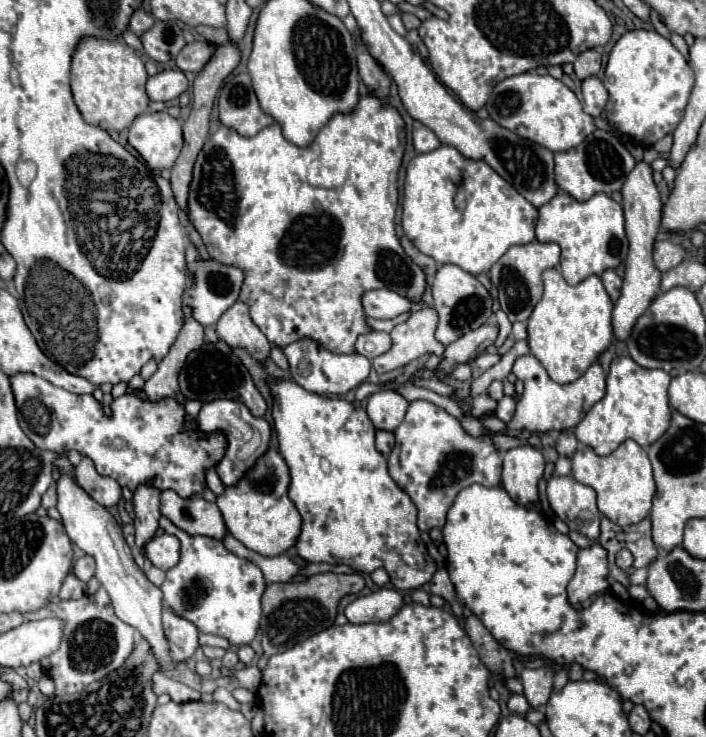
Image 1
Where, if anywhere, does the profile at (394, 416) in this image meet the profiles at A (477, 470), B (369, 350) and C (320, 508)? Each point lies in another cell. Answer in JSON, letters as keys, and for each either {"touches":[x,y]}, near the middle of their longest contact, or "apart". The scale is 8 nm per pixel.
{"A":{"touches":[403,417]},"B":"apart","C":{"touches":[369,417]}}

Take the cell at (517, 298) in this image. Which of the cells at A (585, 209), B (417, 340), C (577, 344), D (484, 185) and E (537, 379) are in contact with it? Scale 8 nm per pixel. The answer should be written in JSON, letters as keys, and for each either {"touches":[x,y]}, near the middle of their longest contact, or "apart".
{"A":{"touches":[553,242]},"B":"apart","C":{"touches":[533,308]},"D":{"touches":[505,251]},"E":"apart"}

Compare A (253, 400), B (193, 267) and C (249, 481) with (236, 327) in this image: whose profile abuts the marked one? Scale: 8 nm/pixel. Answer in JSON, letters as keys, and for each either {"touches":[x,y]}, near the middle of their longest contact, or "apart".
{"A":{"touches":[226,343]},"B":{"touches":[225,311]},"C":"apart"}

